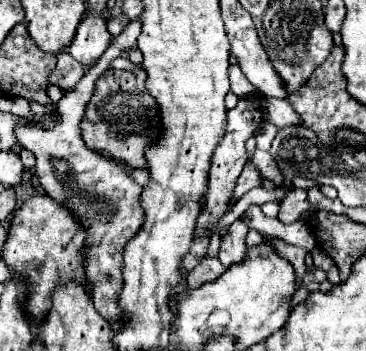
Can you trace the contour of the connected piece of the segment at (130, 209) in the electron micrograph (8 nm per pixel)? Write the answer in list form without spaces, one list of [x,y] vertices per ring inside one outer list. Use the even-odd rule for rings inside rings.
[[[140,18],[130,20],[130,24],[126,24],[126,28],[112,40],[102,58],[86,70],[76,90],[66,93],[59,100],[57,111],[62,120],[58,126],[54,126],[52,130],[38,126],[22,126],[16,130],[22,148],[36,154],[36,174],[44,192],[52,200],[58,200],[58,204],[64,204],[68,210],[72,210],[72,216],[86,232],[82,266],[86,278],[92,284],[92,302],[112,328],[124,328],[124,312],[120,312],[116,296],[120,296],[120,288],[124,288],[124,244],[132,238],[132,234],[140,232],[140,224],[144,222],[144,210],[140,208],[142,186],[136,184],[120,164],[116,164],[114,160],[106,160],[102,154],[90,150],[84,144],[80,134],[80,122],[84,116],[84,108],[92,98],[96,80],[102,76],[102,72],[110,68],[110,62],[118,58],[122,50],[136,46],[140,28]]]

